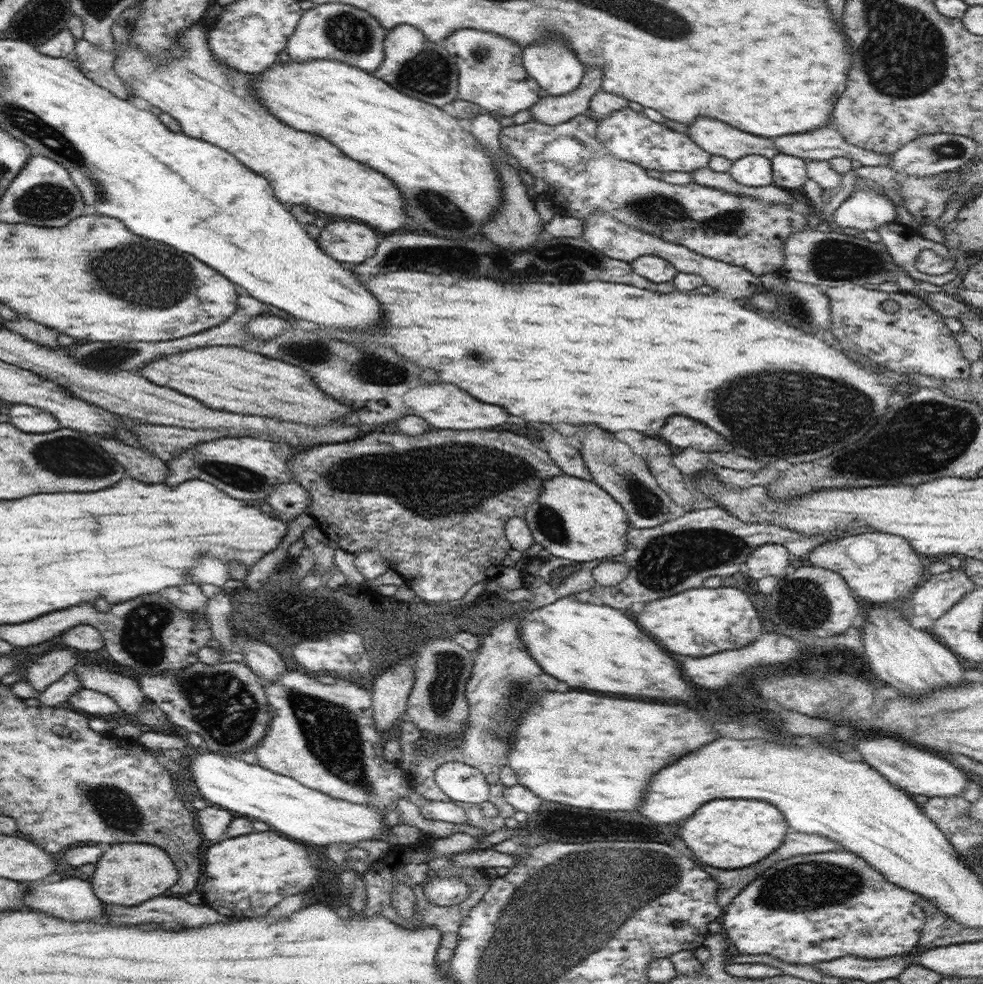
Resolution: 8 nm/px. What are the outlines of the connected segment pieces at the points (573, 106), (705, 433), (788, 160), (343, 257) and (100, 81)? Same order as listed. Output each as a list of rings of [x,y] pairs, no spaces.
[[[586,68],[584,79],[576,90],[560,96],[540,97],[529,109],[532,118],[538,122],[556,126],[556,124],[568,122],[574,116],[586,114],[592,96],[602,88],[602,74],[600,68]]]
[[[684,416],[668,418],[660,434],[666,443],[678,448],[694,447],[707,453],[712,451],[734,452],[733,444],[722,438],[720,434],[716,434],[708,426],[704,426],[692,418],[684,418]]]
[[[778,153],[771,160],[773,170],[773,184],[789,191],[800,191],[809,179],[806,161],[788,153]]]
[[[340,220],[324,225],[321,230],[318,244],[322,251],[349,266],[372,258],[380,243],[374,228],[365,223]]]
[[[84,37],[75,43],[75,52],[79,56],[80,70],[84,76],[122,100],[128,97],[130,92],[127,86],[113,68],[115,54],[95,48]]]

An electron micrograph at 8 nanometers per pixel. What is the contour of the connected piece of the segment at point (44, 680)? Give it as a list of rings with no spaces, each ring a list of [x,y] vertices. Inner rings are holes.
[[[61,646],[57,650],[47,652],[42,658],[36,660],[36,663],[30,664],[30,666],[26,668],[26,682],[30,683],[36,692],[44,692],[50,684],[60,680],[64,674],[70,672],[76,663],[78,663],[78,660],[76,659],[75,652],[72,652],[70,648],[66,646]]]

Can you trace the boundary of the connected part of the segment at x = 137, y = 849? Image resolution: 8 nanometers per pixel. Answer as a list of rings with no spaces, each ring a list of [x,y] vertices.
[[[112,844],[96,864],[96,872],[90,882],[102,903],[136,906],[152,896],[160,896],[164,890],[172,888],[178,878],[176,866],[162,848],[152,844]]]

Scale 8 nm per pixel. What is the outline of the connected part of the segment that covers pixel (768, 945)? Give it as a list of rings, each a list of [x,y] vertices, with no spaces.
[[[843,849],[834,850],[834,852],[798,855],[790,858],[790,860],[778,862],[776,866],[772,866],[764,874],[760,874],[752,884],[748,884],[744,888],[744,892],[740,892],[728,905],[728,908],[724,910],[720,920],[724,930],[723,934],[731,944],[735,945],[740,954],[770,954],[789,963],[817,965],[819,962],[839,959],[846,955],[880,959],[910,953],[912,948],[919,944],[922,928],[926,922],[926,915],[922,908],[925,902],[926,899],[922,895],[908,891],[908,889],[904,889],[886,879],[886,875],[882,875],[878,869],[872,867],[862,856]]]

